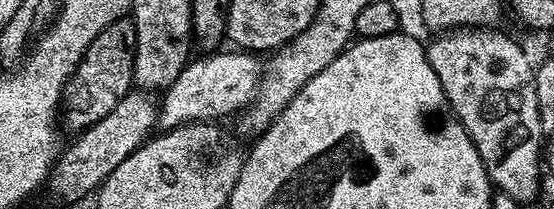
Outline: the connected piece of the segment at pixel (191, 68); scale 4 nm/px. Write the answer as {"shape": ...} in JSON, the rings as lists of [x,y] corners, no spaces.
{"shape":[[[212,51],[204,55],[208,57],[189,60],[178,79],[174,79],[174,83],[163,90],[158,105],[158,125],[161,130],[193,123],[212,123],[220,119],[216,117],[228,117],[236,112],[239,114],[251,105],[256,88],[260,85],[261,58],[256,58],[259,56],[248,51],[220,52]]]}

